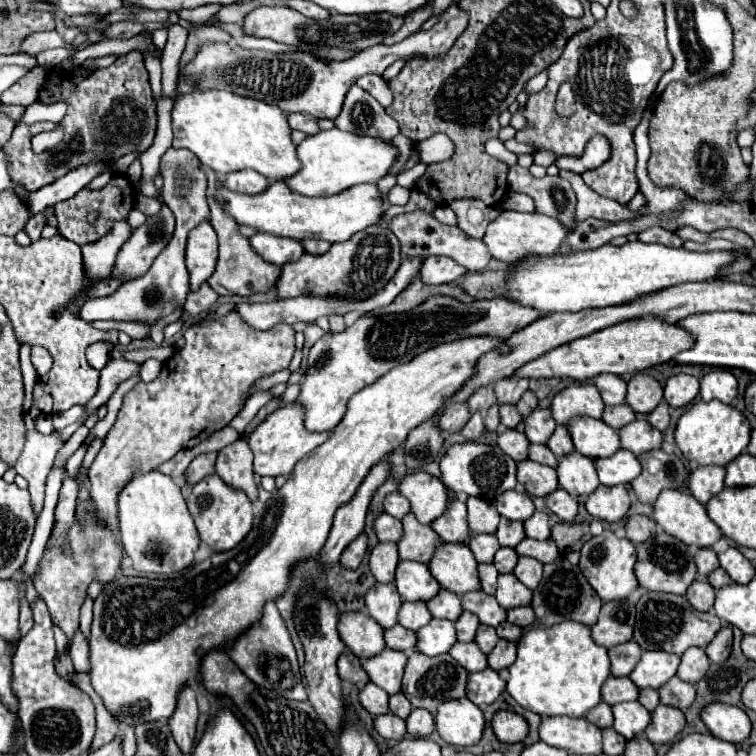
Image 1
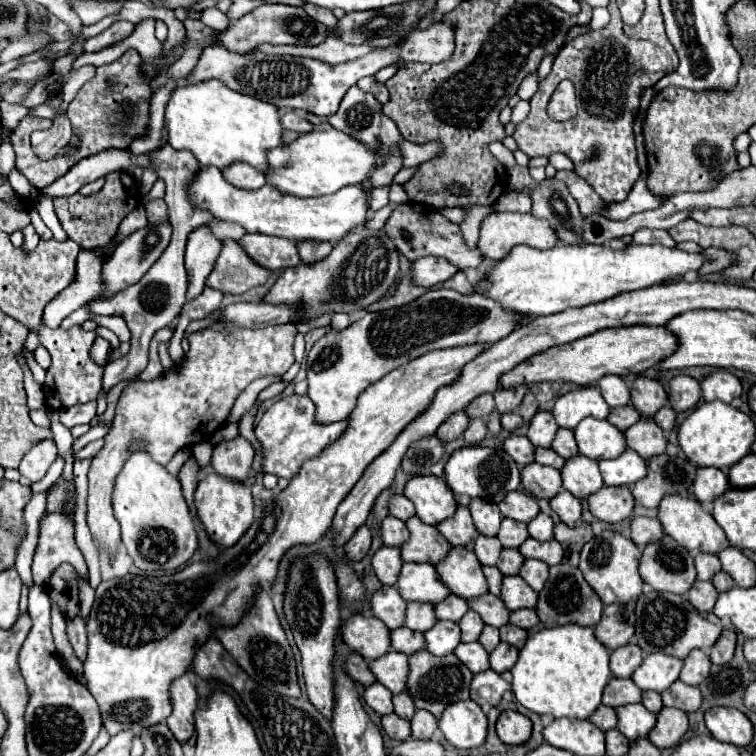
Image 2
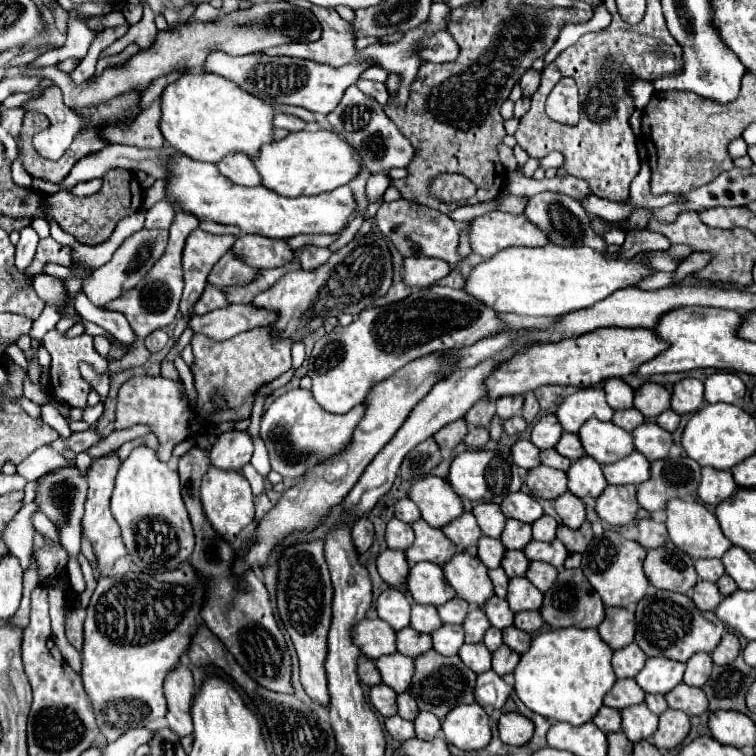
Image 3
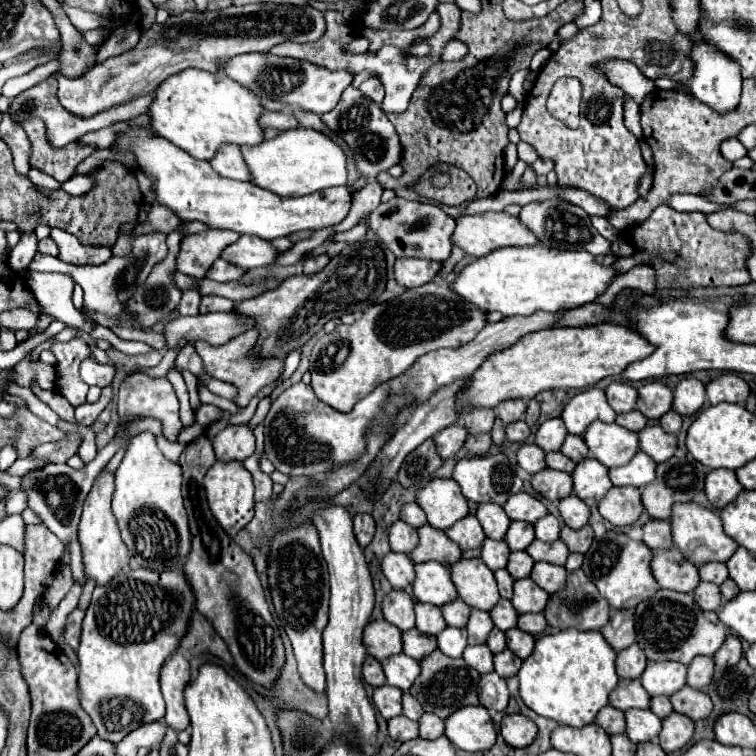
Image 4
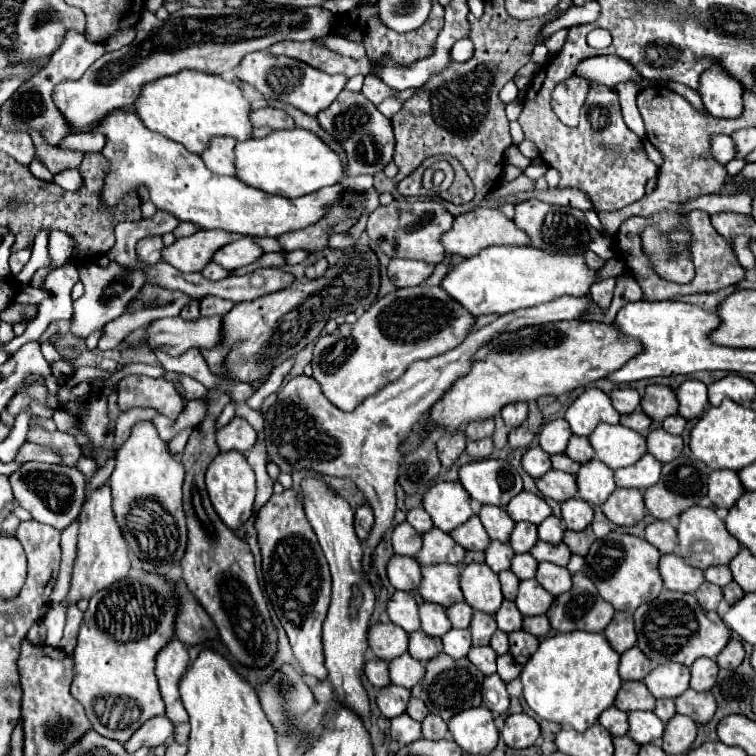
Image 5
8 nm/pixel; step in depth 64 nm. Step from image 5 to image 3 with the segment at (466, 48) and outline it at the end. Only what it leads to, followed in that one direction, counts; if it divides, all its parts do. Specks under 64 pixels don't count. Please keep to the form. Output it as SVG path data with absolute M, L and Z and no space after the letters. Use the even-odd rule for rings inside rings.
M440 30L432 34L430 38L424 38L418 42L418 56L424 62L452 62L458 58L460 48L450 36L448 30Z

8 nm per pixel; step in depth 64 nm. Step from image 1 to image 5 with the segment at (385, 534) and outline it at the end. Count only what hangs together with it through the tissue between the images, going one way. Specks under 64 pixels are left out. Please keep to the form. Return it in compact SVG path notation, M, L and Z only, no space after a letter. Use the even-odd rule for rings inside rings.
M406 522L394 526L394 532L392 532L392 548L396 554L402 554L402 556L416 556L416 552L420 550L422 546L422 536Z

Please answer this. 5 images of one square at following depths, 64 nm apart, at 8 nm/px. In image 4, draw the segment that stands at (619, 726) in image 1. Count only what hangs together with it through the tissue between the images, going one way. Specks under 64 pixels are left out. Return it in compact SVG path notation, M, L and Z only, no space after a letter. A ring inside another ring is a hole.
M626 710L626 734L632 742L656 742L662 720L650 710Z

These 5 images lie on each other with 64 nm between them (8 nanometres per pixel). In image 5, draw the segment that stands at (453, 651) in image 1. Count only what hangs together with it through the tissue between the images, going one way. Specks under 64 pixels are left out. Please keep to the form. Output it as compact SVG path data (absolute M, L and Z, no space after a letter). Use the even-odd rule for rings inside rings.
M472 646L466 658L486 676L496 672L496 652L490 646Z

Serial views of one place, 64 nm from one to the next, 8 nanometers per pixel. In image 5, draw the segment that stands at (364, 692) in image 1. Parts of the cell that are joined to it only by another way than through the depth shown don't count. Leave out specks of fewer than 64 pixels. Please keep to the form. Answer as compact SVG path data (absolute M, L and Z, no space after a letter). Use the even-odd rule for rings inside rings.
M390 684L390 686L384 686L384 688L378 692L376 704L378 704L382 716L394 718L394 716L400 716L400 714L406 712L408 698L410 698L410 690L408 690L408 688Z

